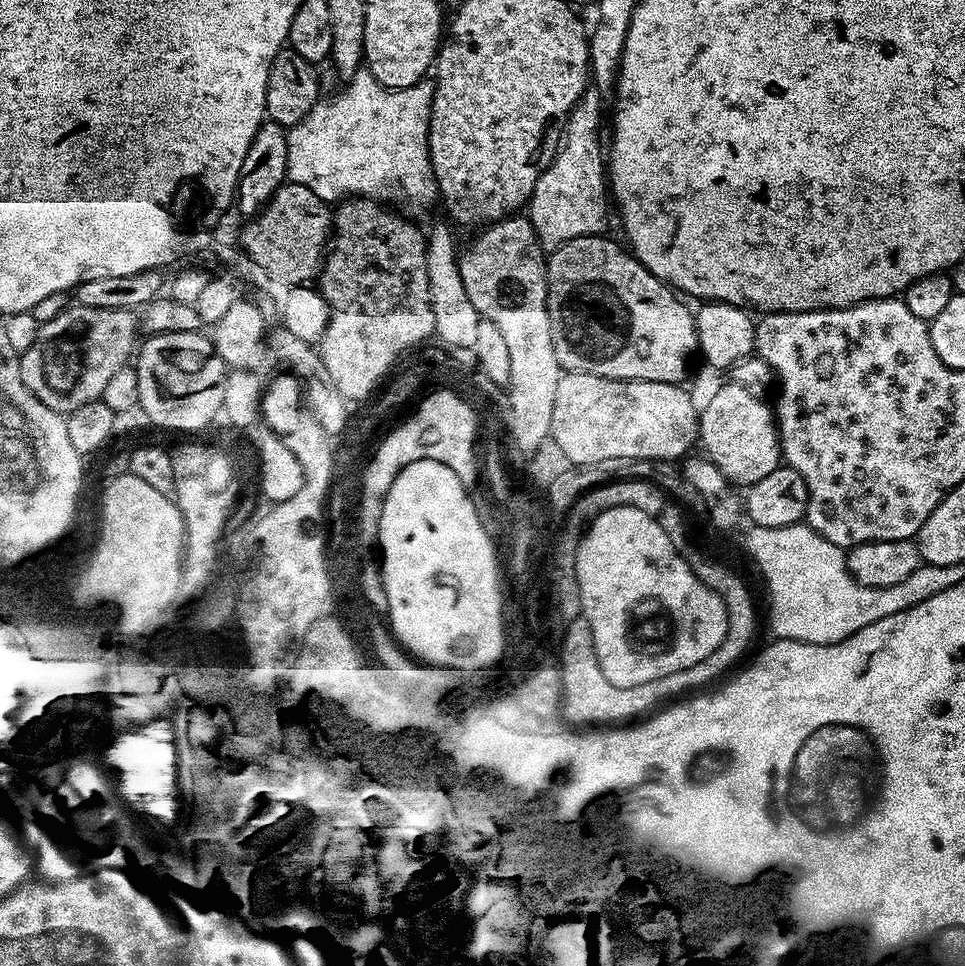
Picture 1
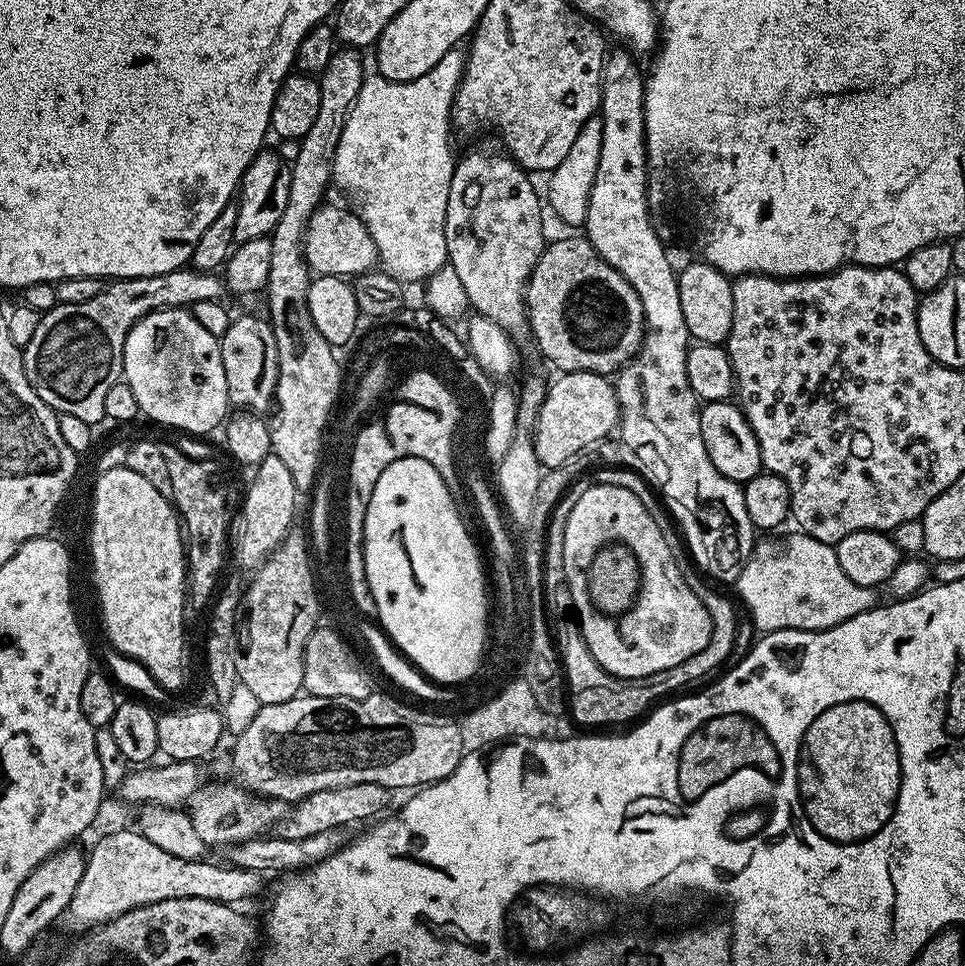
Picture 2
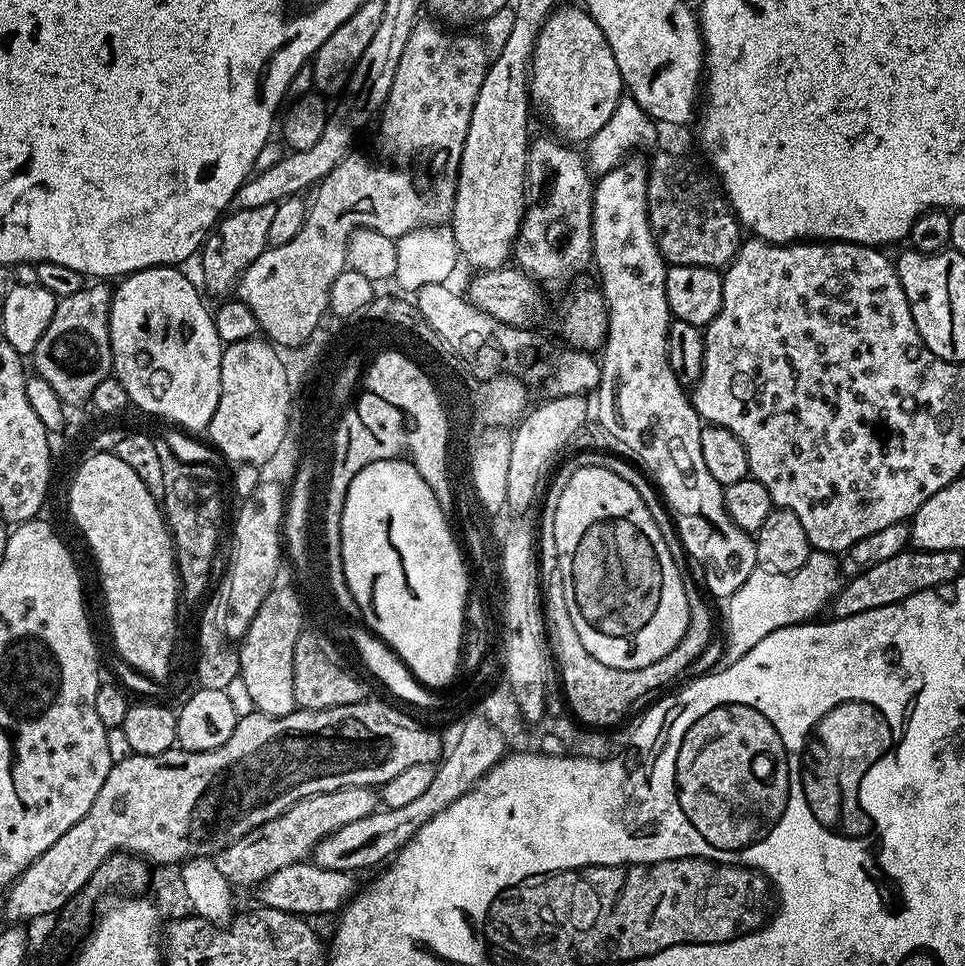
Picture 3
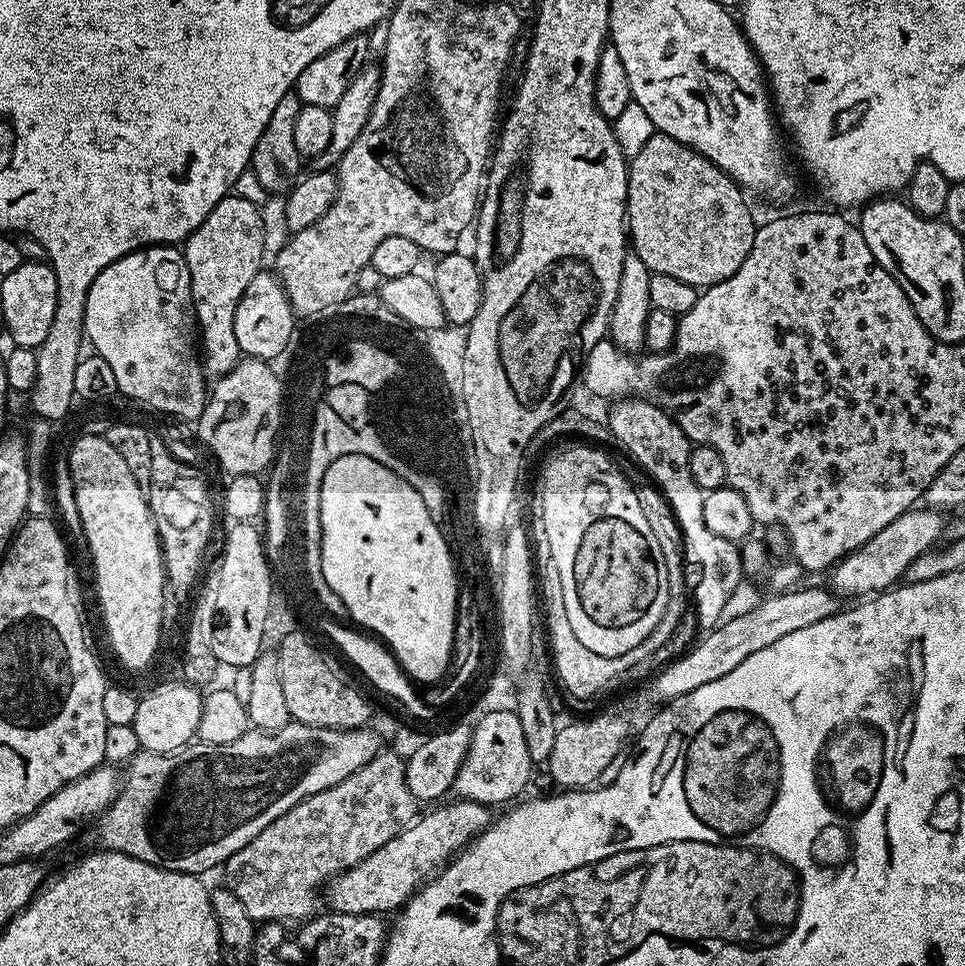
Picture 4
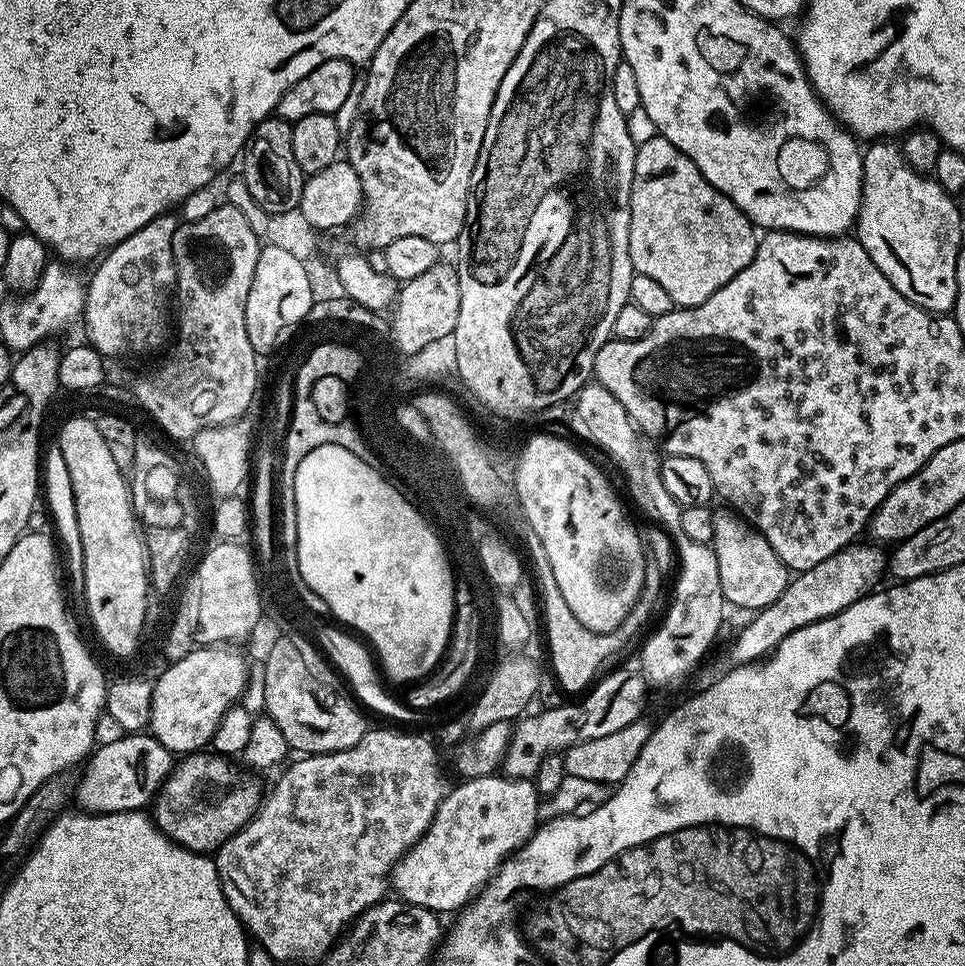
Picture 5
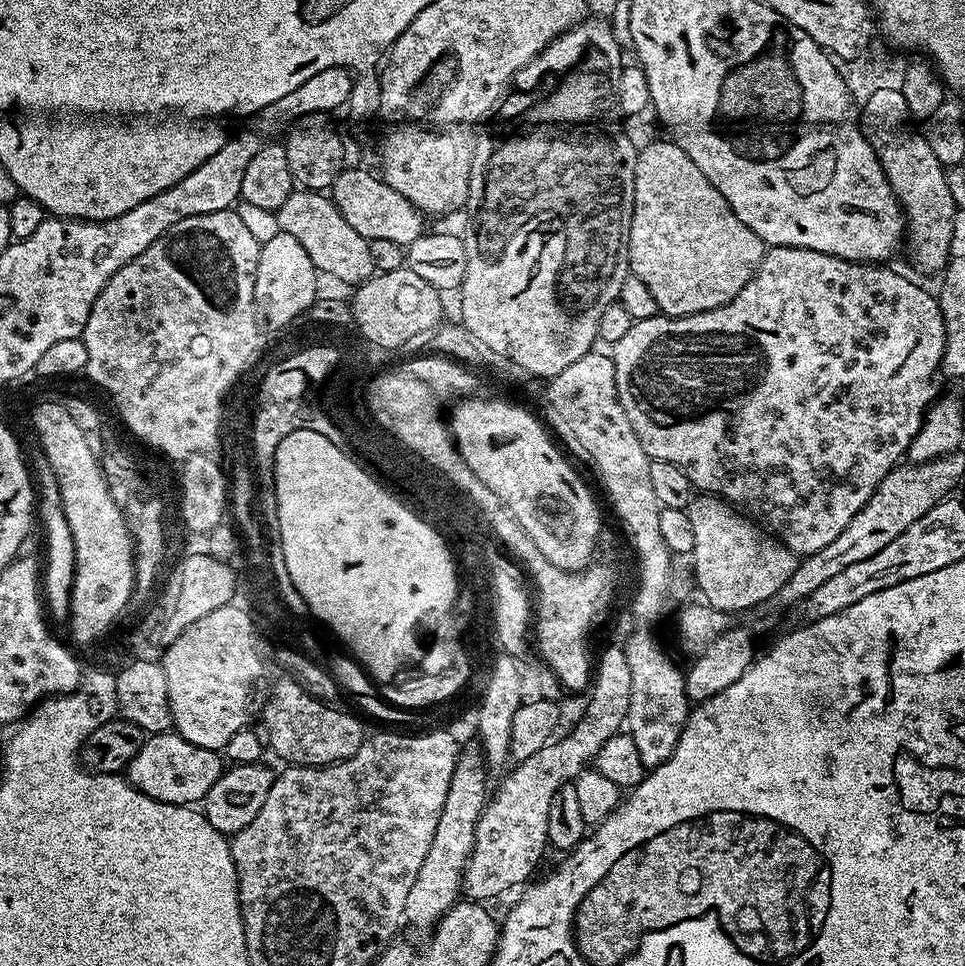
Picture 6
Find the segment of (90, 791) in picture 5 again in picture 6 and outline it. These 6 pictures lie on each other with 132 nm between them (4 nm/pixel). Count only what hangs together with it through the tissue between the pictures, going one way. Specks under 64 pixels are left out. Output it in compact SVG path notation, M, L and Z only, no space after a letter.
M169 730L157 732L145 739L141 749L128 762L126 779L139 792L158 802L196 806L225 770L226 764L219 751L191 745L177 731Z

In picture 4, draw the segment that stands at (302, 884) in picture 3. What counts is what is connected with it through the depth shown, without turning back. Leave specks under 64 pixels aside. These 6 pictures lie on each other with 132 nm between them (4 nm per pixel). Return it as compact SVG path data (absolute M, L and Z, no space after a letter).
M452 798L433 808L436 808L433 812L428 812L425 816L423 813L404 831L390 838L386 846L378 846L374 854L329 880L326 885L327 907L334 912L359 916L392 911L395 913L407 904L413 894L420 891L425 882L433 879L449 860L467 848L490 824L489 805L473 800Z

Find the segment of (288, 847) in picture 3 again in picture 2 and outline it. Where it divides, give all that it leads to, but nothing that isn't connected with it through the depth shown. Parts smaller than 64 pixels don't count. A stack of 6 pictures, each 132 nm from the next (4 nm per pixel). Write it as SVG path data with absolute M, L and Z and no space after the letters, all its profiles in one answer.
M204 784L192 795L190 801L192 822L198 836L209 849L216 850L217 838L226 838L229 846L235 846L263 837L269 830L275 829L290 811L290 804L287 800L269 800L243 787L235 787L229 788L226 784L214 786Z

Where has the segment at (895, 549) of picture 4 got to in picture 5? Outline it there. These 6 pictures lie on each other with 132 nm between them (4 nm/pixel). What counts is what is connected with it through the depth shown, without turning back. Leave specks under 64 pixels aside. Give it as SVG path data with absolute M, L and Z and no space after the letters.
M853 542L838 554L826 558L826 562L818 562L818 566L810 570L795 573L789 579L784 593L770 606L759 609L753 615L756 617L737 634L736 641L728 648L729 665L763 661L772 655L787 636L794 634L794 630L830 618L873 591L879 585L876 583L879 582L880 575L885 575L886 552L875 543L860 543Z

